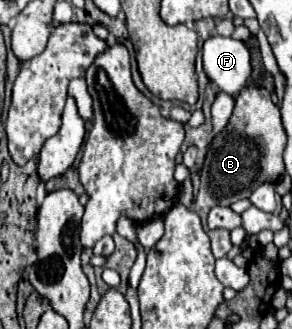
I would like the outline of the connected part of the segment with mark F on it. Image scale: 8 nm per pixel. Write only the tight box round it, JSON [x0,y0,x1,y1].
[202,36,250,96]

